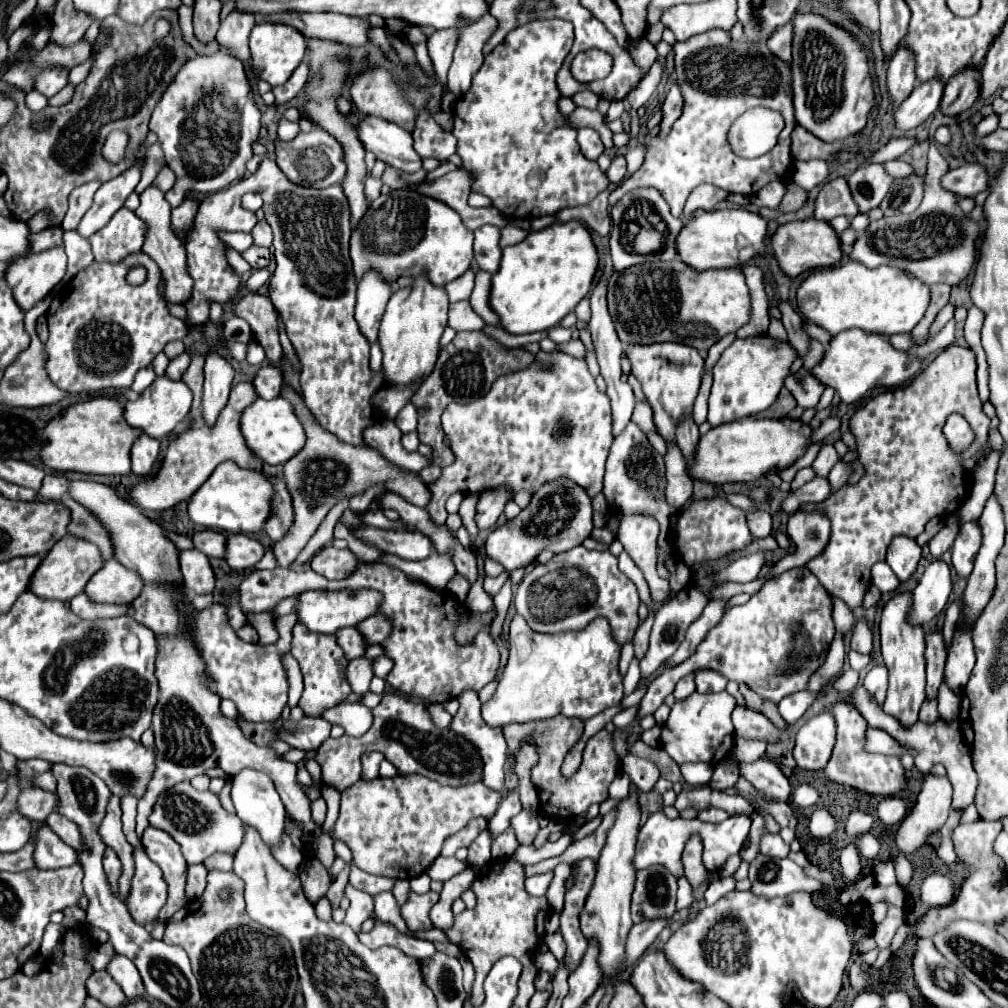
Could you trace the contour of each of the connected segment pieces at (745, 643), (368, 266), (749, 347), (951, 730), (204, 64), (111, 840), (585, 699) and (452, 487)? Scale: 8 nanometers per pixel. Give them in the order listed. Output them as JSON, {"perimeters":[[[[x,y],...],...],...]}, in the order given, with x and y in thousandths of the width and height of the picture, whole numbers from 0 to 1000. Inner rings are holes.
{"perimeters":[[[[788,563],[762,576],[750,590],[744,592],[742,598],[724,602],[718,608],[716,616],[702,628],[702,632],[692,640],[690,648],[683,656],[679,656],[671,664],[661,664],[643,680],[633,699],[629,717],[607,727],[611,749],[615,753],[621,751],[627,721],[659,697],[659,691],[669,686],[669,680],[675,672],[692,664],[708,664],[724,676],[736,676],[750,688],[756,688],[758,693],[764,693],[768,697],[784,688],[800,684],[802,672],[817,656],[817,650],[829,628],[825,604],[827,598],[823,588],[800,563]]],[[[393,188],[371,197],[353,227],[349,227],[349,267],[353,279],[359,279],[365,269],[373,269],[383,281],[391,281],[395,275],[421,273],[427,281],[440,285],[466,267],[468,237],[468,229],[458,223],[444,203],[407,188]]],[[[762,332],[730,336],[708,362],[708,380],[702,396],[702,420],[706,424],[738,416],[748,410],[760,408],[772,394],[778,376],[784,372],[784,364],[790,358],[790,346],[776,336]]],[[[853,680],[849,682],[837,695],[845,697],[851,707],[859,713],[859,717],[863,721],[871,721],[871,723],[877,723],[881,729],[885,729],[897,743],[903,743],[907,745],[907,757],[909,761],[915,765],[915,767],[923,767],[927,755],[933,755],[938,765],[940,765],[940,773],[944,773],[944,781],[946,781],[946,795],[944,795],[944,801],[960,801],[966,796],[967,787],[970,780],[970,771],[966,761],[964,761],[964,751],[962,751],[962,741],[958,739],[956,731],[954,731],[954,725],[952,725],[952,719],[950,715],[937,715],[937,713],[929,713],[929,717],[915,717],[915,715],[909,715],[909,719],[895,719],[893,715],[889,715],[889,711],[877,707],[875,699],[871,695],[865,693],[865,689]]],[[[214,53],[208,57],[202,55],[187,61],[173,76],[171,84],[167,84],[165,92],[159,98],[159,104],[155,104],[149,118],[149,130],[153,130],[159,140],[165,164],[175,172],[175,182],[165,191],[167,201],[171,205],[177,205],[187,189],[214,191],[218,188],[228,186],[234,178],[240,178],[244,172],[244,162],[250,156],[248,144],[256,136],[258,116],[260,112],[254,106],[250,86],[242,72],[242,64],[238,64],[234,57],[226,57],[224,53]]],[[[115,789],[109,791],[107,799],[105,799],[105,809],[99,816],[99,830],[103,834],[103,838],[111,840],[119,854],[121,854],[121,870],[119,870],[119,892],[123,894],[123,890],[127,888],[127,874],[131,872],[131,838],[127,838],[123,826],[121,826],[121,816],[119,816],[119,793]]],[[[510,610],[504,628],[506,654],[492,688],[478,699],[478,713],[486,721],[504,717],[524,717],[552,709],[585,713],[619,691],[617,672],[613,668],[615,642],[607,636],[601,616],[587,616],[575,628],[536,630],[530,628],[518,610]]],[[[534,348],[532,364],[524,364],[522,368],[512,368],[498,372],[490,378],[488,386],[468,400],[446,400],[438,410],[438,424],[442,434],[446,436],[446,445],[450,449],[450,459],[438,465],[438,471],[425,479],[427,499],[421,503],[431,521],[442,521],[442,495],[448,489],[458,491],[478,491],[488,485],[502,483],[506,485],[506,493],[514,487],[524,485],[532,489],[540,479],[550,477],[554,473],[563,473],[571,481],[575,481],[585,495],[589,495],[597,487],[597,473],[600,470],[601,456],[607,441],[607,412],[605,398],[601,390],[595,390],[589,374],[583,368],[581,358],[569,356],[556,348],[542,350]],[[536,360],[548,360],[554,366],[540,368]]]]}

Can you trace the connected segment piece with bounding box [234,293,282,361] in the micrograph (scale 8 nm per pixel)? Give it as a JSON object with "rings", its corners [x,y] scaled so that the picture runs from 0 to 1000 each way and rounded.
{"rings":[[[248,291],[246,295],[236,297],[234,313],[244,316],[250,324],[252,336],[262,344],[264,354],[268,358],[276,358],[280,354],[280,344],[276,336],[276,322],[274,322],[274,307],[270,299],[262,293]]]}

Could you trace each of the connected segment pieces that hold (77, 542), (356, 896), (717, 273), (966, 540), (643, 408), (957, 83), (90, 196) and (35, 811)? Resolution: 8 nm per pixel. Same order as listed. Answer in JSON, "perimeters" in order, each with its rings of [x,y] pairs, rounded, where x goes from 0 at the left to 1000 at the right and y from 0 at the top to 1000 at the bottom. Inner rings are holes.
{"perimeters":[[[[65,531],[44,553],[44,557],[40,559],[40,564],[36,564],[36,572],[32,572],[32,584],[28,584],[28,586],[36,588],[38,592],[44,592],[44,594],[69,596],[73,590],[83,586],[83,582],[89,576],[89,572],[101,561],[103,561],[103,555],[101,555],[99,545],[95,541],[91,541],[85,535],[79,535],[79,533],[73,533],[73,531]]],[[[346,877],[343,878],[341,886],[347,894],[347,900],[345,900],[345,904],[343,904],[341,916],[343,916],[345,920],[349,920],[351,924],[357,924],[357,918],[367,910],[369,902],[371,902],[369,890],[367,890],[365,886],[353,884],[353,882]]],[[[677,257],[637,261],[621,269],[607,271],[603,279],[603,307],[617,340],[645,342],[655,338],[671,338],[677,342],[685,342],[692,348],[704,346],[712,336],[730,330],[746,314],[744,289],[734,267],[690,269],[685,263],[681,263]]],[[[960,517],[952,523],[952,529],[944,543],[944,561],[950,566],[950,570],[960,572],[964,568],[968,549],[972,547],[972,535],[974,529],[970,517]]],[[[642,398],[636,400],[637,401],[630,403],[630,412],[627,413],[627,418],[629,418],[635,426],[639,426],[639,430],[649,428],[647,405],[644,404],[644,401],[642,402]]],[[[970,68],[968,72],[960,72],[960,76],[946,76],[937,86],[931,110],[938,116],[948,116],[954,110],[962,108],[968,98],[970,98]]],[[[89,180],[87,184],[79,184],[79,188],[73,188],[71,189],[71,195],[69,195],[69,207],[62,219],[62,225],[65,229],[69,227],[75,227],[81,213],[89,207],[91,199],[93,199],[93,191],[99,188],[99,180]]],[[[22,783],[16,795],[18,807],[32,813],[34,816],[44,816],[46,811],[54,805],[54,801],[54,789],[46,787],[44,783]]]]}

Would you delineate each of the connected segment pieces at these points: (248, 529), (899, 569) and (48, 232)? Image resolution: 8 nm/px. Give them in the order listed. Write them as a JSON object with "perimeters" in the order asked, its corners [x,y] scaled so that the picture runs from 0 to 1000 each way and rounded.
{"perimeters":[[[[222,457],[206,473],[206,477],[188,493],[187,511],[194,521],[216,525],[222,529],[256,529],[270,513],[272,481],[262,467],[238,465],[232,457]]],[[[891,531],[881,541],[879,559],[885,563],[885,566],[891,570],[893,576],[899,576],[911,561],[913,549],[915,549],[915,545],[911,543],[911,539],[907,535],[903,535],[899,531]]],[[[48,225],[36,233],[30,233],[30,251],[42,251],[46,247],[52,247],[54,243],[56,245],[62,245],[63,239],[62,239],[62,233],[63,233],[63,227],[62,225]]]]}

